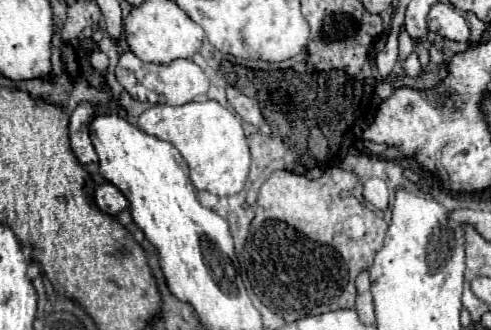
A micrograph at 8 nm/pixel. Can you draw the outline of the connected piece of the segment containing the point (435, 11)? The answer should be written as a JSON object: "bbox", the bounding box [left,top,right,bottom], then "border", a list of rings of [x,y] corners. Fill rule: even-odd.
{"bbox":[427,2,471,42],"border":[[[437,2],[427,16],[427,24],[429,24],[431,32],[437,32],[447,40],[469,42],[469,36],[471,36],[469,26],[463,20],[463,16],[455,10],[455,6],[451,6],[451,4]]]}

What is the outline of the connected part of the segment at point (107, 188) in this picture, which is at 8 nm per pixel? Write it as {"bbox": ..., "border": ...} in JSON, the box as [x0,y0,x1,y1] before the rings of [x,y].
{"bbox":[95,182,129,216],"border":[[[109,182],[97,186],[97,190],[95,190],[95,202],[97,202],[99,210],[103,210],[105,214],[111,214],[111,216],[117,216],[119,212],[129,208],[127,198],[113,184],[109,184]]]}

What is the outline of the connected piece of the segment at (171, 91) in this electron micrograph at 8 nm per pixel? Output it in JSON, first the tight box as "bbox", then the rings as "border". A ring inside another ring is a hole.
{"bbox":[117,52,209,106],"border":[[[127,52],[119,58],[117,64],[117,80],[119,84],[137,100],[149,102],[149,104],[169,104],[169,106],[181,106],[187,102],[193,102],[195,98],[207,94],[209,78],[205,72],[191,60],[173,60],[167,66],[161,64],[149,64],[139,60],[133,52]]]}

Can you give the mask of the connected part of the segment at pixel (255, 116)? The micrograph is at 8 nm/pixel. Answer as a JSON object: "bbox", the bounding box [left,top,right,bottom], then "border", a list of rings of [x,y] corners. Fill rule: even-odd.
{"bbox":[227,88,263,126],"border":[[[227,88],[227,100],[229,100],[229,104],[235,108],[235,112],[245,120],[245,122],[251,122],[251,124],[255,124],[255,126],[259,126],[261,122],[263,122],[263,116],[261,116],[261,112],[259,112],[259,108],[257,108],[257,104],[251,100],[251,98],[247,98],[245,94],[241,94],[241,92],[237,92],[235,88]]]}

